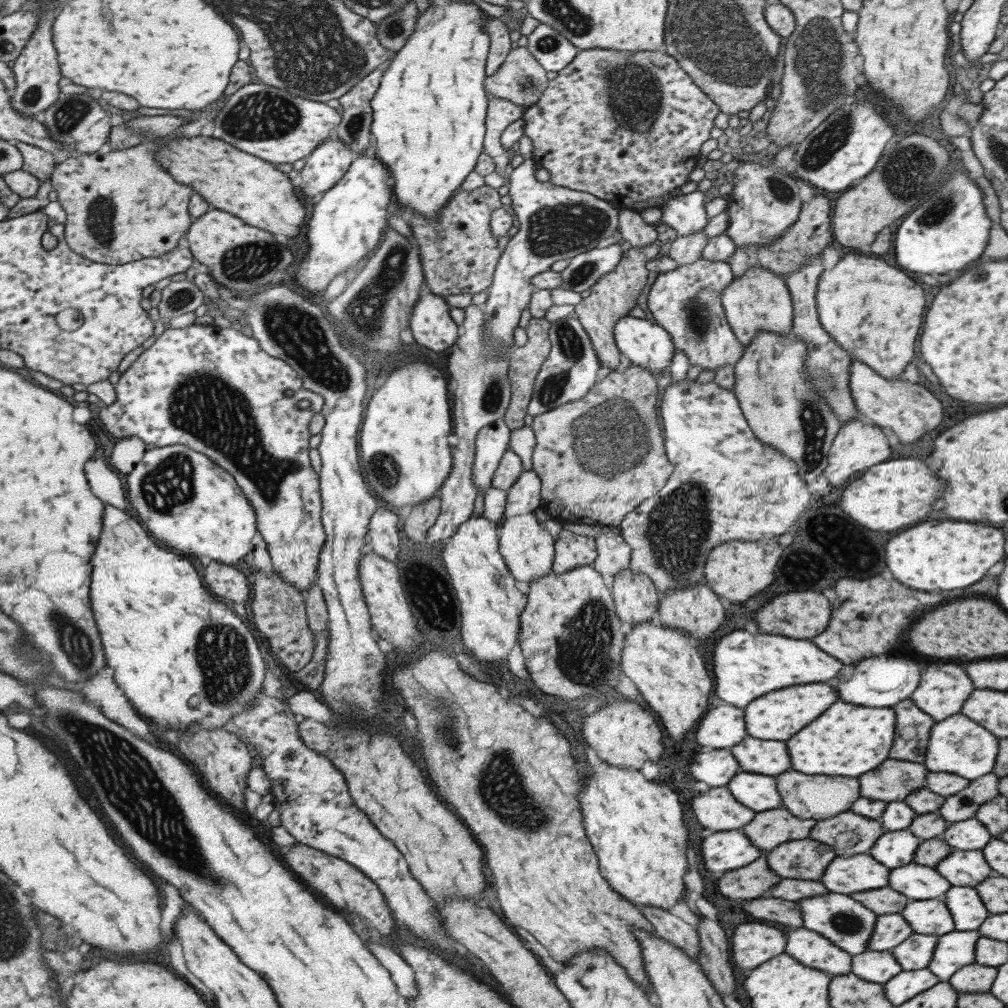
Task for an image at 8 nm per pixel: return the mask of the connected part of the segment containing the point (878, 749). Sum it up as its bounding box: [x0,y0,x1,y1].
[787,702,893,776]

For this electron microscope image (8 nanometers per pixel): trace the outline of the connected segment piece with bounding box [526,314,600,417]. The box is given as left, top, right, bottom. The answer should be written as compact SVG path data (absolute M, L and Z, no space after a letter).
M573 314L550 322L548 339L550 350L537 371L533 390L526 406L526 413L532 417L583 397L596 383L595 378L600 367L599 359L591 347L587 333Z

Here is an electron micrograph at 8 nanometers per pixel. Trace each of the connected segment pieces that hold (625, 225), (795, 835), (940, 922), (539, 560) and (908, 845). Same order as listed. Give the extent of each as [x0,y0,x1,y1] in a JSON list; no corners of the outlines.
[[618,209,657,247],[741,808,813,850],[899,899,954,937],[498,511,554,584],[869,830,920,868]]

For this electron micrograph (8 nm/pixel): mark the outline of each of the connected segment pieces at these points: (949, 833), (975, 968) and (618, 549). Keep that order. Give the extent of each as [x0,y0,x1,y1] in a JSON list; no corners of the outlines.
[[940,816,991,850],[949,962,996,993],[591,525,631,582]]

